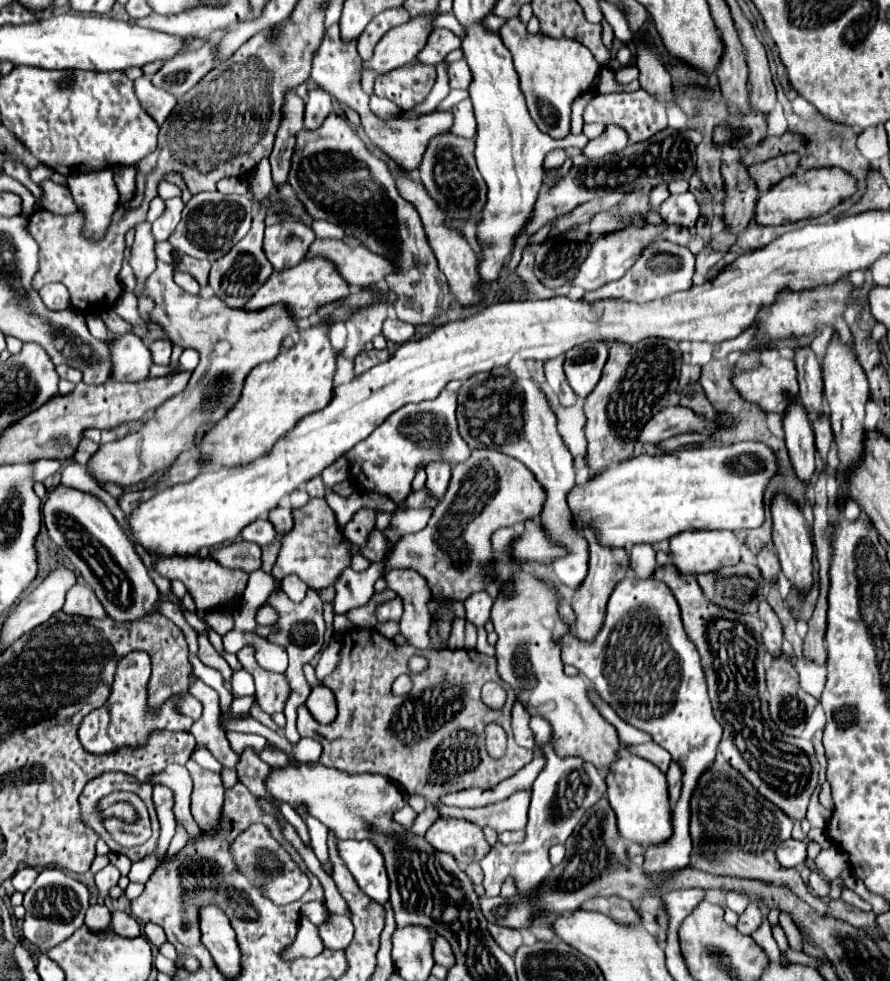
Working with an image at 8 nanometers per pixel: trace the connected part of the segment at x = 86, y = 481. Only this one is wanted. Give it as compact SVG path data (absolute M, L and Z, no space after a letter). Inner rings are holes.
M65 463L63 469L61 469L61 483L67 485L67 487L73 487L73 489L79 489L79 491L85 491L89 495L95 495L97 499L101 499L107 509L113 513L113 517L117 519L117 523L121 527L125 527L125 531L129 531L129 517L121 511L119 503L115 497L111 497L105 489L101 489L87 473L87 469L83 465L77 465L77 463Z

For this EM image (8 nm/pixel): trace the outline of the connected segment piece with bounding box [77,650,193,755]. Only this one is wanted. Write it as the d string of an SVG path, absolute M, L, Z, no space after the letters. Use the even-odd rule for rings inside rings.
M131 651L129 655L125 655L119 665L117 665L117 673L115 673L115 681L111 685L111 695L105 701L105 707L93 709L91 715L95 715L93 719L83 719L77 731L77 737L81 741L81 745L85 747L85 751L93 753L93 755L107 755L113 753L121 747L143 747L147 743L147 737L153 731L159 729L167 729L167 731L189 731L193 719L179 715L175 711L179 695L174 695L167 700L161 709L159 715L151 715L147 709L147 681L151 675L151 660L144 651Z

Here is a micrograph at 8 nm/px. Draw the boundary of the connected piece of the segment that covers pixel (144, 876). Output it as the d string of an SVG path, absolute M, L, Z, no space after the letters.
M153 855L153 857L147 857L147 859L141 859L141 861L133 863L133 865L131 865L131 871L129 871L129 875L127 875L129 881L145 883L145 881L151 877L157 861L159 861L159 857Z

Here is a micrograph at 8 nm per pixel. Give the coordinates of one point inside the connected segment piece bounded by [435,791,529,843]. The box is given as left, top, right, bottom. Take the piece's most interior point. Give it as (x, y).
(510, 815)

